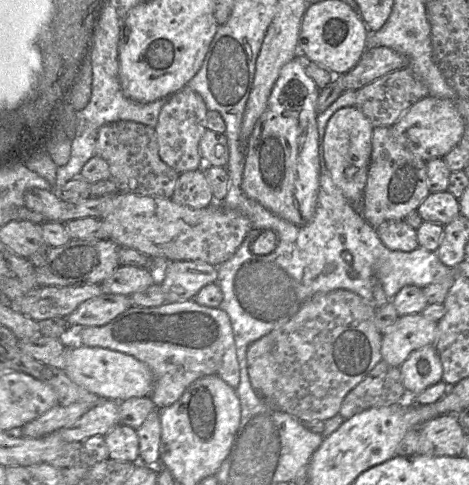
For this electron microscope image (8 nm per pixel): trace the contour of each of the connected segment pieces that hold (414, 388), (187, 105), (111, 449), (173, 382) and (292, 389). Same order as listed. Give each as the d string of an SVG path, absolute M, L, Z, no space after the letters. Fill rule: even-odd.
M433 344L412 352L398 368L409 396L416 396L442 380L442 365Z
M185 86L169 96L159 113L157 124L154 127L159 147L159 156L178 174L203 167L204 161L199 152L199 142L207 129L207 111L208 109L202 97Z
M119 423L104 435L104 442L109 459L138 462L138 437L135 429Z
M192 299L165 302L153 307L131 305L104 325L83 327L80 332L80 343L84 346L122 352L147 365L154 375L153 388L148 396L156 409L162 409L174 403L190 384L206 375L216 375L234 389L239 383L239 365L227 313L220 307L202 306Z
M336 289L326 293L319 293L309 298L288 322L249 345L246 353L248 377L252 388L270 407L287 412L300 421L325 421L339 413L341 402L346 394L361 382L372 368L382 360L381 339L382 334L375 325L375 308L369 301L352 291L345 289Z

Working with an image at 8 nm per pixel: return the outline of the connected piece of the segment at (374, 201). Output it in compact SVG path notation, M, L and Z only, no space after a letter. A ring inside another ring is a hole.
M373 127L371 159L360 210L369 225L377 228L387 220L404 220L418 208L430 194L426 163L394 139L391 127Z

